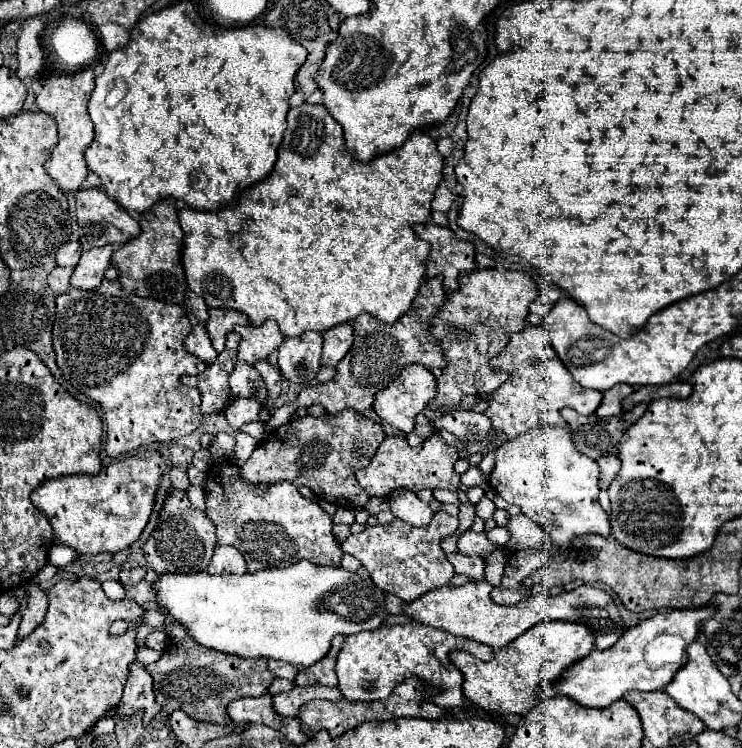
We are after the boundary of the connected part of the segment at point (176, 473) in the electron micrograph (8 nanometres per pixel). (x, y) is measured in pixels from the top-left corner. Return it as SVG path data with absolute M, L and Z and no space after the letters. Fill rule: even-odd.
M171 467L169 477L171 477L173 487L179 489L179 491L187 491L187 487L191 485L191 483L189 483L189 477L187 477L187 471L185 471L183 467Z

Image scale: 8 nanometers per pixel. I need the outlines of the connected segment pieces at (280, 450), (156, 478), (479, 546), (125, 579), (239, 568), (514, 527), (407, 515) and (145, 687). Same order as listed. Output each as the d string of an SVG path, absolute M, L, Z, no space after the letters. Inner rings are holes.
M341 411L337 415L325 413L315 419L311 415L297 417L279 429L271 431L269 437L253 451L253 455L239 467L239 477L243 483L257 487L259 483L279 483L289 481L295 487L305 485L317 497L345 509L365 507L369 503L369 495L357 483L355 471L363 469L371 463L379 443L385 439L383 425L367 419L357 411ZM361 449L361 457L355 457L353 451Z
M139 451L131 457L119 459L111 465L107 465L99 475L63 475L57 479L49 479L41 483L33 493L33 505L41 509L45 515L49 515L51 527L53 527L53 537L61 545L73 547L77 553L87 553L87 555L97 555L97 553L117 553L127 547L131 547L143 533L151 513L153 513L153 503L155 503L155 493L161 483L161 475L167 469L165 459L153 451Z
M465 531L459 539L457 539L457 547L461 553L465 555L479 555L479 557L487 557L491 551L497 549L497 545L493 545L485 533L475 533L475 531Z
M141 567L123 569L123 571L119 573L119 581L121 581L123 585L137 585L143 577L145 577L145 569L141 569Z
M217 547L211 563L207 567L207 573L237 573L243 575L247 571L245 567L245 559L241 555L241 551L237 551L235 547Z
M525 515L511 517L509 523L505 525L505 529L511 533L511 539L509 539L507 547L513 549L513 551L545 547L545 533L543 533L543 529L535 521L527 519Z
M409 489L393 491L393 495L389 495L389 505L395 517L411 523L413 527L423 527L433 519L431 507Z
M137 659L129 665L129 677L125 683L125 691L121 697L121 703L117 707L119 715L133 715L137 711L143 711L143 707L155 707L155 695L153 695L153 681L147 669L137 663Z

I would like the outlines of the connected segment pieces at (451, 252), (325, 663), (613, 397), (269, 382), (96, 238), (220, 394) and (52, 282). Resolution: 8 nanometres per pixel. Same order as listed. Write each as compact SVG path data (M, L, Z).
M435 223L415 225L415 233L431 245L431 253L427 259L427 277L431 267L447 263L459 271L475 271L475 247L469 241L457 239L449 227L441 227Z
M337 635L333 639L333 645L331 645L331 651L329 655L325 655L325 659L321 659L321 663L315 663L313 667L307 667L303 669L297 677L295 677L295 683L297 685L327 685L327 687L337 687L337 675L335 675L335 661L337 661L337 655L343 647L343 641L345 637Z
M621 383L609 391L603 393L603 403L595 411L597 417L611 417L611 415L621 415L621 401L633 393L633 387Z
M267 361L255 363L255 369L261 373L261 377L263 377L265 385L267 385L269 395L267 395L267 401L265 401L265 409L271 411L273 405L275 405L275 401L277 401L279 395L281 395L281 373L279 373L279 369L275 369L273 365L269 365Z
M95 187L95 189L81 189L75 193L77 199L77 223L79 223L79 233L81 233L81 247L83 249L93 249L93 247L103 247L103 245L123 245L129 239L135 239L141 233L139 221L133 219L119 203L109 199L105 195L105 189Z
M231 331L227 335L225 351L219 353L217 361L209 365L203 373L195 377L183 377L181 383L189 387L197 387L201 391L201 413L221 413L231 403L231 391L229 391L229 375L233 371L233 365L237 361L237 347L239 347L239 333Z
M55 265L55 269L47 277L47 283L55 295L63 295L67 291L67 285L71 289L71 283L67 283L67 267Z

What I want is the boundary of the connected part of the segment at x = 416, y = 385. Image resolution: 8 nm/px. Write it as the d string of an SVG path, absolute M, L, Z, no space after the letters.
M409 365L405 367L405 371L401 371L401 377L395 379L393 383L389 383L387 389L383 389L375 401L373 401L373 409L375 413L389 425L393 425L395 429L409 433L415 429L415 415L419 415L429 401L435 397L435 377L429 369L421 367L421 365Z

